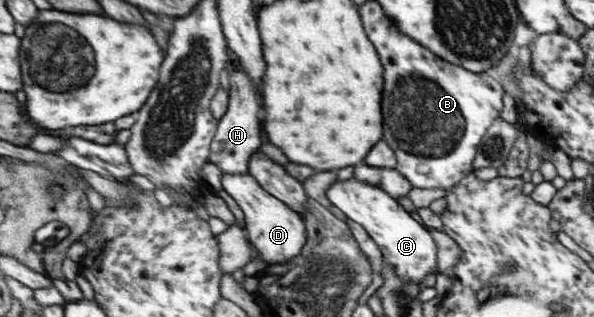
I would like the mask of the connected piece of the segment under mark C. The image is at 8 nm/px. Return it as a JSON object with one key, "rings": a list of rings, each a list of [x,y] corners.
{"rings":[[[357,180],[335,182],[327,190],[327,200],[353,222],[357,222],[377,245],[385,263],[390,263],[397,277],[420,285],[421,276],[435,268],[435,242],[423,226],[419,226],[409,214],[383,190],[367,186]]]}

